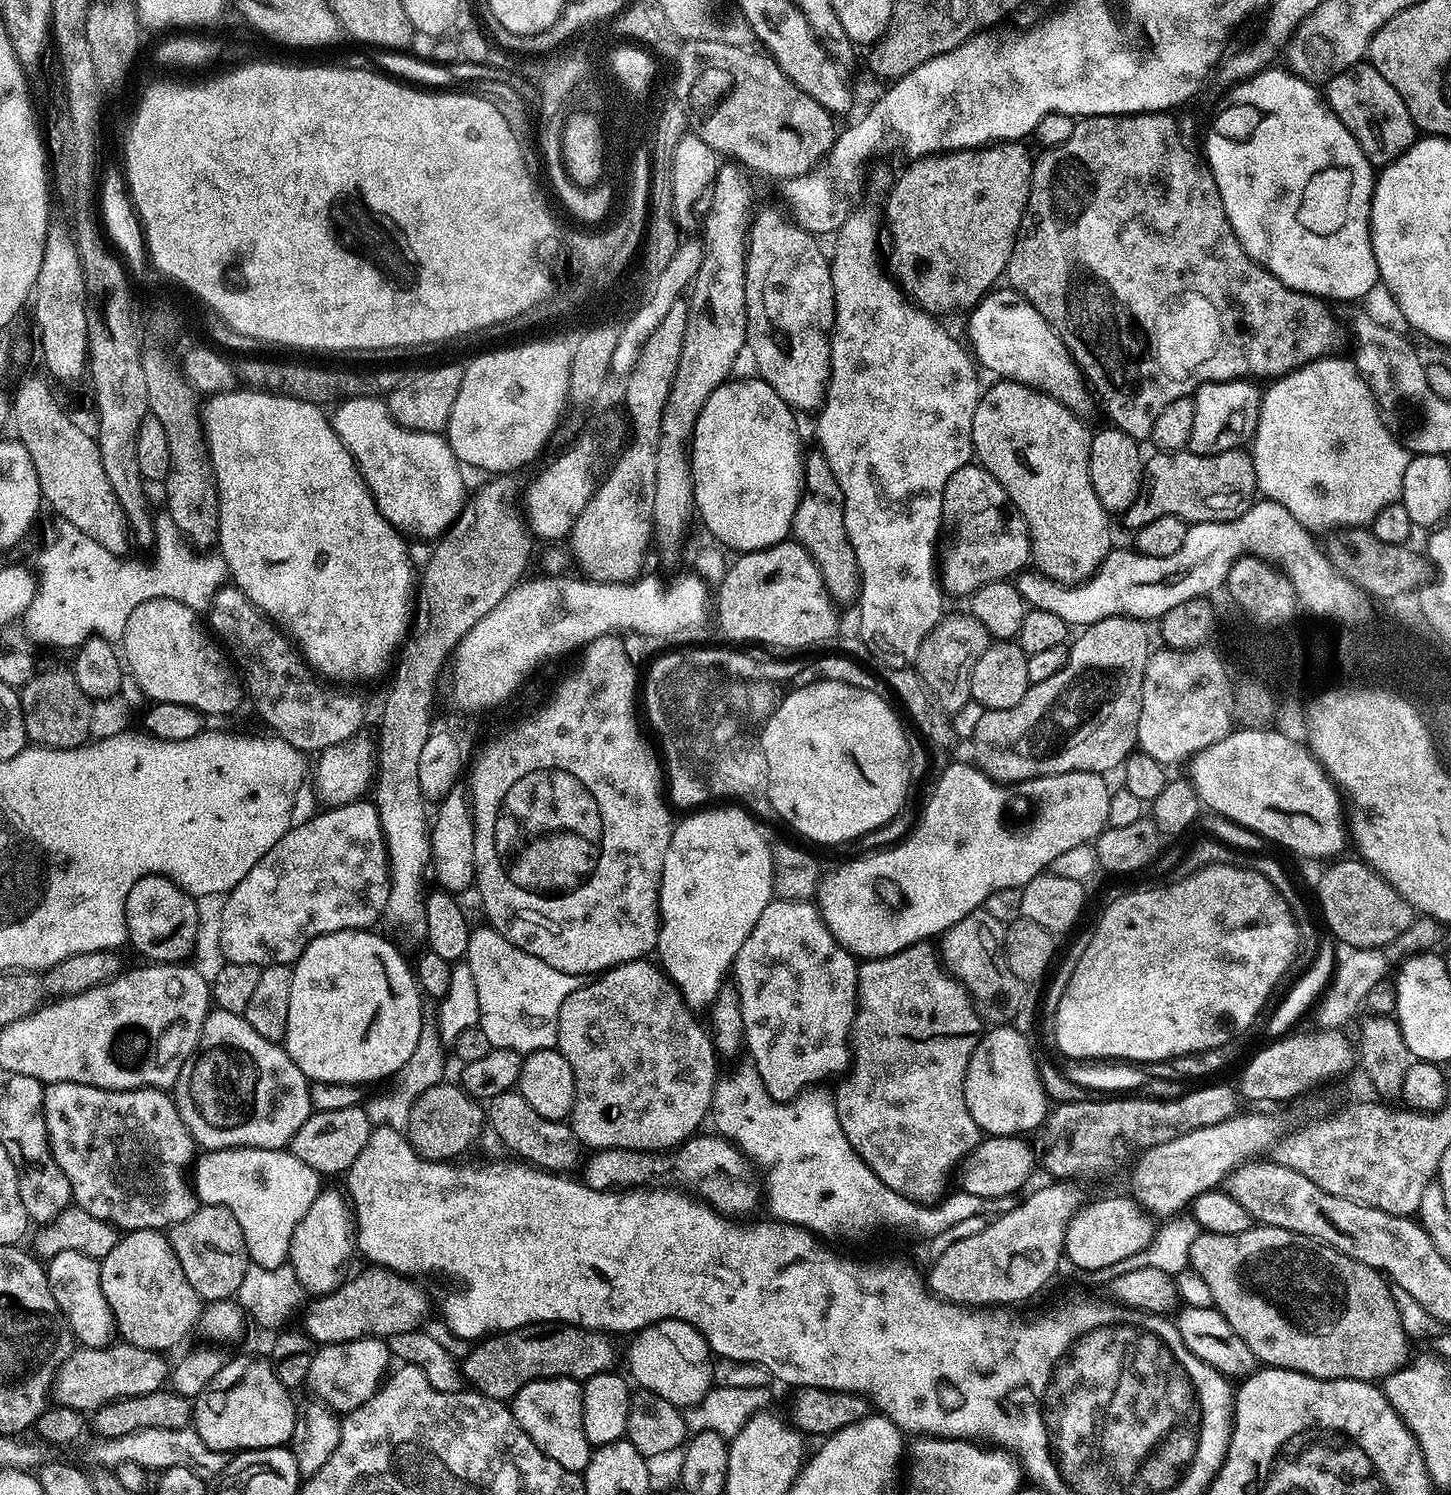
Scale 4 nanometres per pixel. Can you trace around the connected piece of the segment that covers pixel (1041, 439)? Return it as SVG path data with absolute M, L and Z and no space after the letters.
M1000 380L992 389L985 391L981 395L978 406L974 410L974 422L972 423L972 442L974 445L974 456L980 467L984 468L1001 486L1004 487L1004 493L1008 495L1011 507L1015 509L1024 525L1028 528L1028 543L1030 545L1030 560L1034 565L1035 571L1039 575L1045 576L1050 581L1055 581L1058 585L1075 586L1083 584L1089 576L1093 576L1101 562L1108 557L1108 553L1113 551L1112 528L1108 525L1110 513L1098 502L1098 494L1094 494L1094 486L1090 482L1090 466L1088 465L1088 455L1092 445L1093 433L1088 432L1084 425L1085 421L1068 408L1062 406L1056 400L1050 398L1045 392L1038 392L1034 388L1027 388L1025 384L1016 384L1013 380Z

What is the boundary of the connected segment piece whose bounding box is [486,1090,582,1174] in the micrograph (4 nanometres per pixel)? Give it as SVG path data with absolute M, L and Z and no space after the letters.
M519 1090L503 1092L486 1102L486 1124L492 1132L513 1152L513 1157L527 1162L541 1170L547 1170L553 1174L564 1174L581 1159L582 1145L576 1139L571 1127L567 1123L542 1118L526 1098L522 1098Z

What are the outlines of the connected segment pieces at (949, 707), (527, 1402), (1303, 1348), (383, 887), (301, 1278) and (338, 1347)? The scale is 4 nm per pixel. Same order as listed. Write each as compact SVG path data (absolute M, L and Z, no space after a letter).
M948 614L937 622L934 630L930 630L930 634L926 634L922 646L918 646L918 654L914 658L915 673L928 690L933 690L940 702L939 707L945 713L951 714L962 710L962 706L966 706L966 702L972 699L969 671L972 671L978 658L982 658L989 643L990 637L982 622L978 622L970 614Z
M569 1376L531 1380L512 1397L510 1407L518 1426L522 1426L530 1442L534 1442L534 1446L538 1446L546 1458L554 1458L554 1462L566 1470L583 1473L594 1446L586 1438L586 1430L582 1427L581 1381L571 1380Z
M1260 1224L1246 1229L1242 1234L1214 1234L1213 1232L1201 1231L1196 1237L1194 1244L1190 1246L1189 1265L1198 1274L1202 1274L1207 1288L1210 1289L1212 1302L1215 1308L1230 1322L1234 1334L1254 1350L1257 1361L1261 1365L1269 1368L1285 1368L1291 1372L1301 1372L1307 1376L1313 1376L1319 1380L1366 1380L1369 1382L1383 1381L1385 1376L1394 1374L1400 1368L1409 1363L1408 1345L1410 1339L1404 1332L1402 1318L1395 1299L1392 1296L1392 1289L1389 1281L1375 1268L1355 1261L1354 1258L1340 1253L1338 1249L1331 1248L1328 1244L1323 1244L1319 1240L1312 1240L1308 1236L1303 1236L1290 1230L1275 1228L1269 1224Z
M361 798L352 804L332 806L327 810L320 810L324 812L302 821L301 824L299 821L288 829L285 836L278 838L278 842L274 842L274 846L270 846L270 850L266 850L263 858L256 863L254 870L250 870L250 874L246 874L246 878L242 878L242 882L238 882L238 886L234 886L231 892L223 897L224 909L220 912L220 952L224 955L223 959L227 963L246 962L261 966L273 963L291 966L295 964L296 959L302 954L302 950L306 950L306 946L314 938L325 936L331 932L368 930L376 926L376 923L381 923L384 907L388 901L388 851L384 846L384 832L380 828L380 816L376 812L375 803L368 801L367 804L366 801L367 799Z
M328 1188L317 1191L310 1210L294 1230L288 1243L287 1263L291 1265L303 1291L313 1297L327 1296L336 1291L345 1279L344 1267L356 1248L354 1212L343 1191Z
M380 1338L325 1344L311 1353L306 1384L312 1387L311 1395L320 1403L327 1404L337 1414L347 1414L365 1404L381 1387L389 1371L388 1360L390 1353L387 1343Z

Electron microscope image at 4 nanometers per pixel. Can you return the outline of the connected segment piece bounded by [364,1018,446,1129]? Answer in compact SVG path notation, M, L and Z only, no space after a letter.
M425 1019L422 1030L419 1032L418 1045L414 1048L405 1065L400 1067L387 1083L388 1090L374 1095L364 1109L369 1121L376 1126L403 1129L407 1127L410 1110L413 1102L432 1085L441 1083L446 1070L446 1044L442 1041L438 1024L435 1019Z

